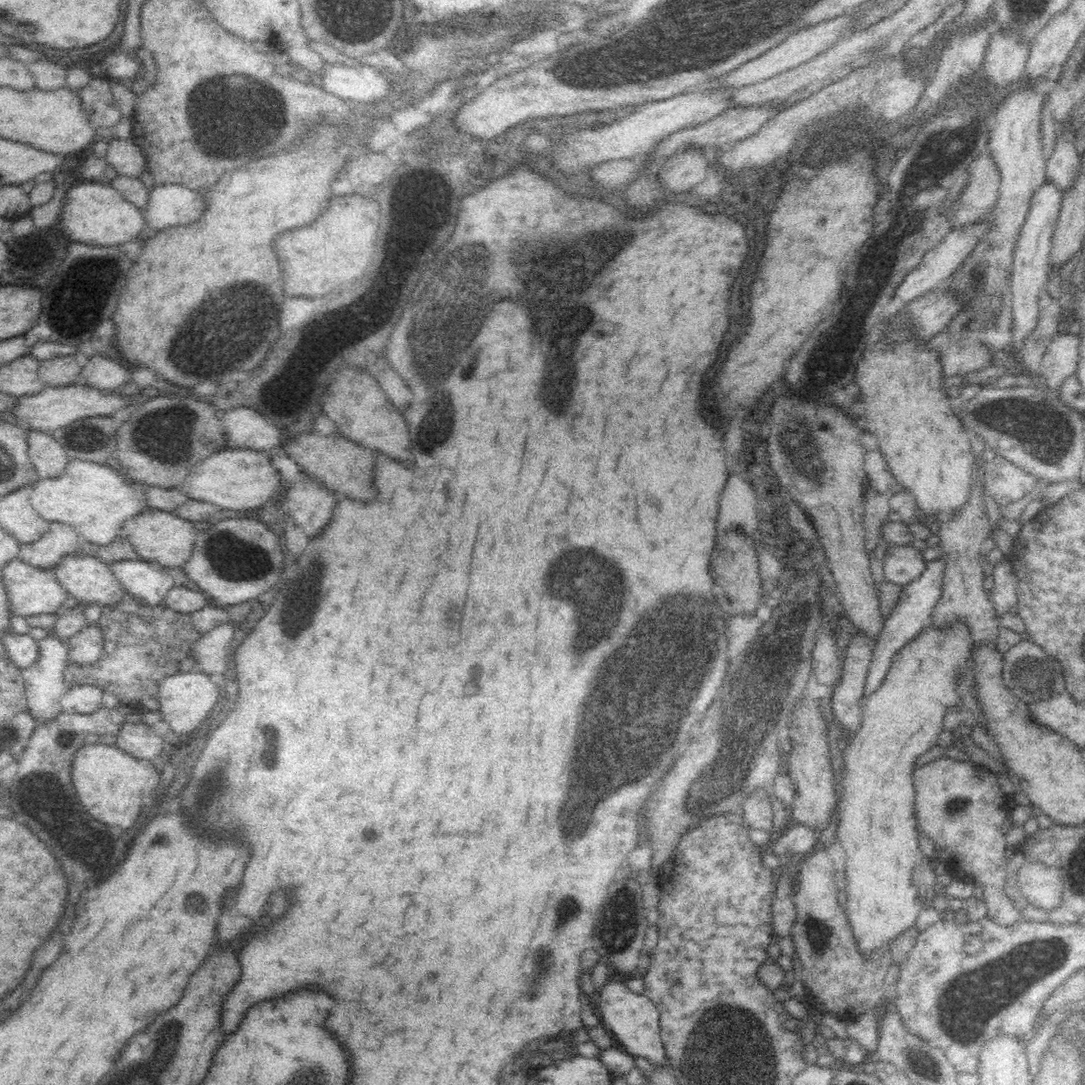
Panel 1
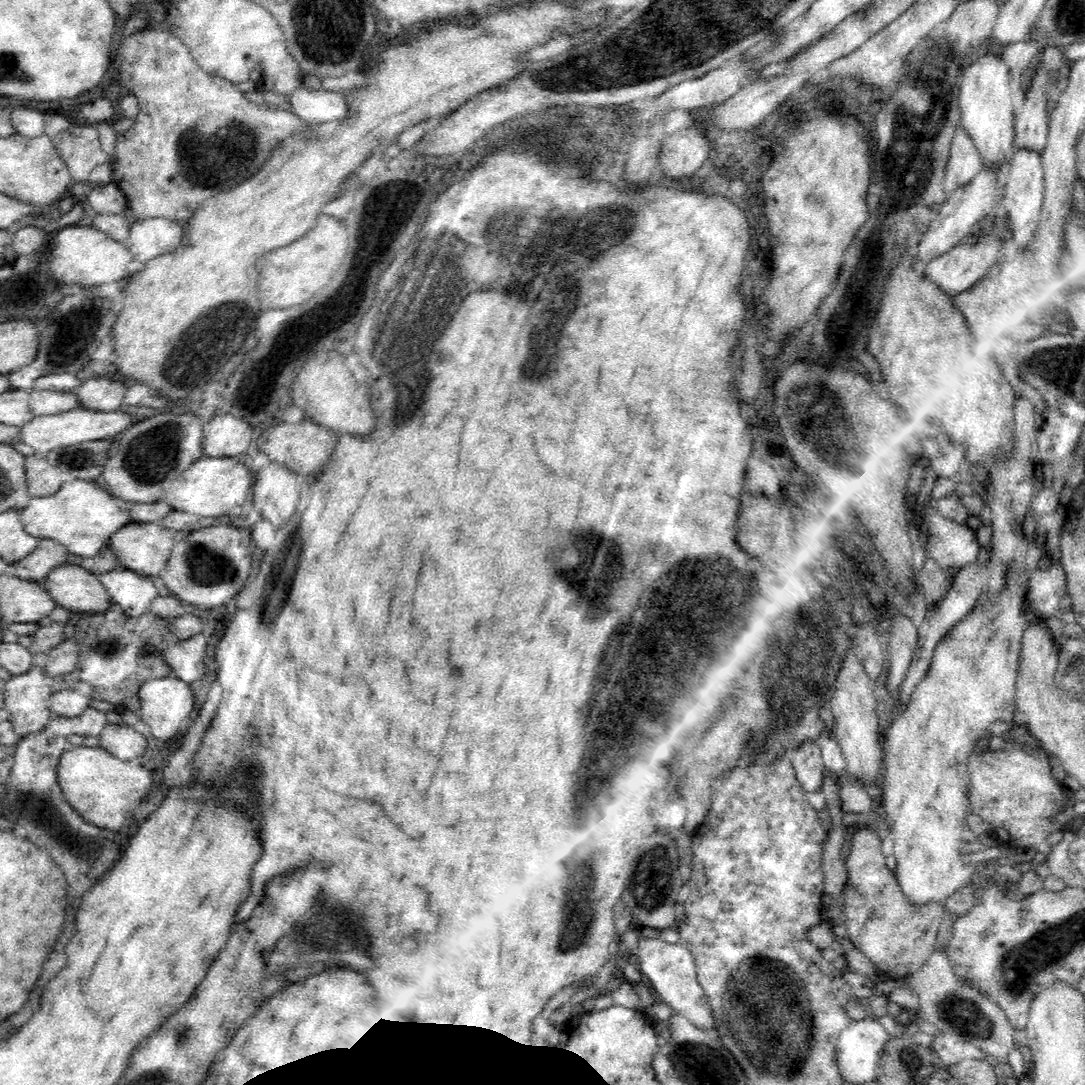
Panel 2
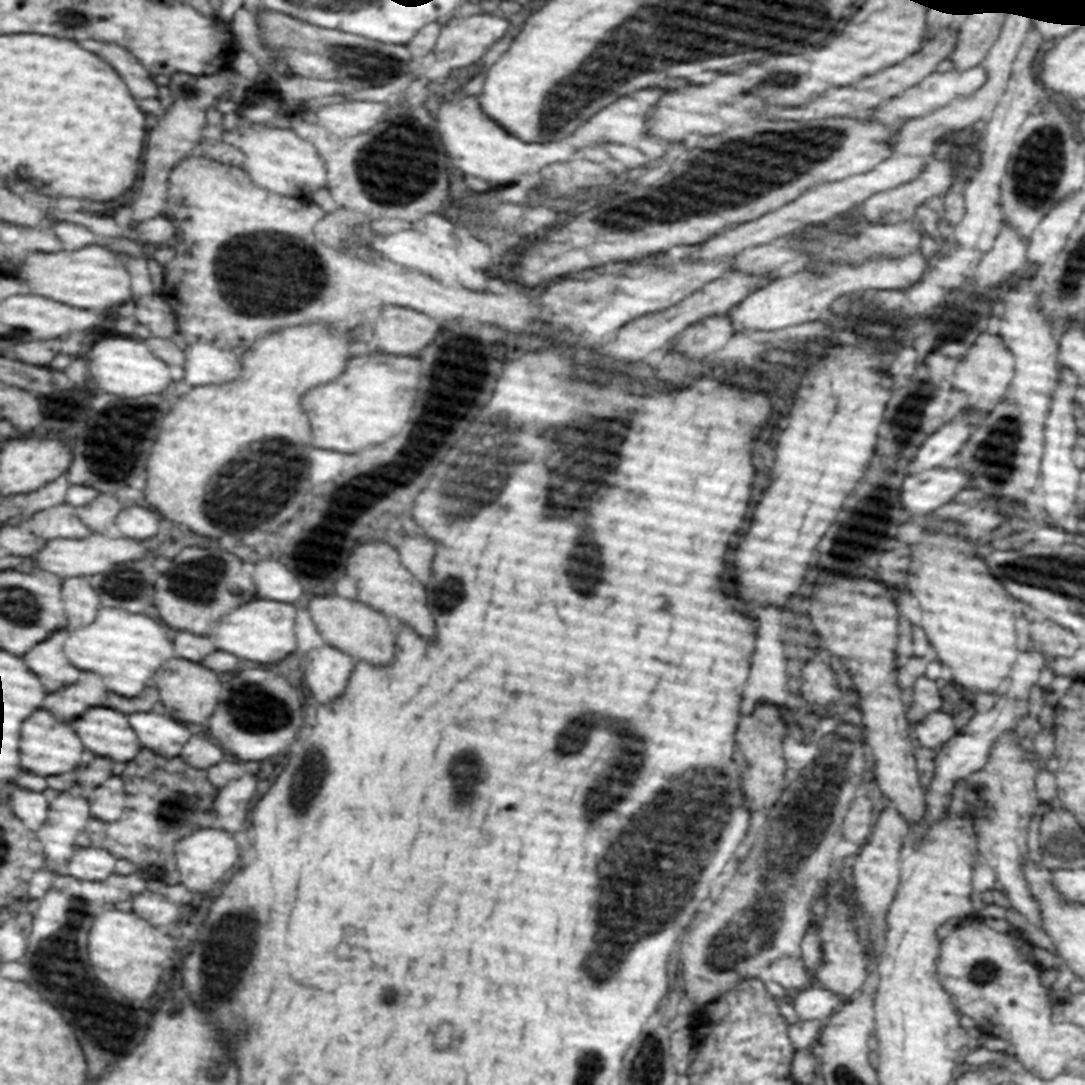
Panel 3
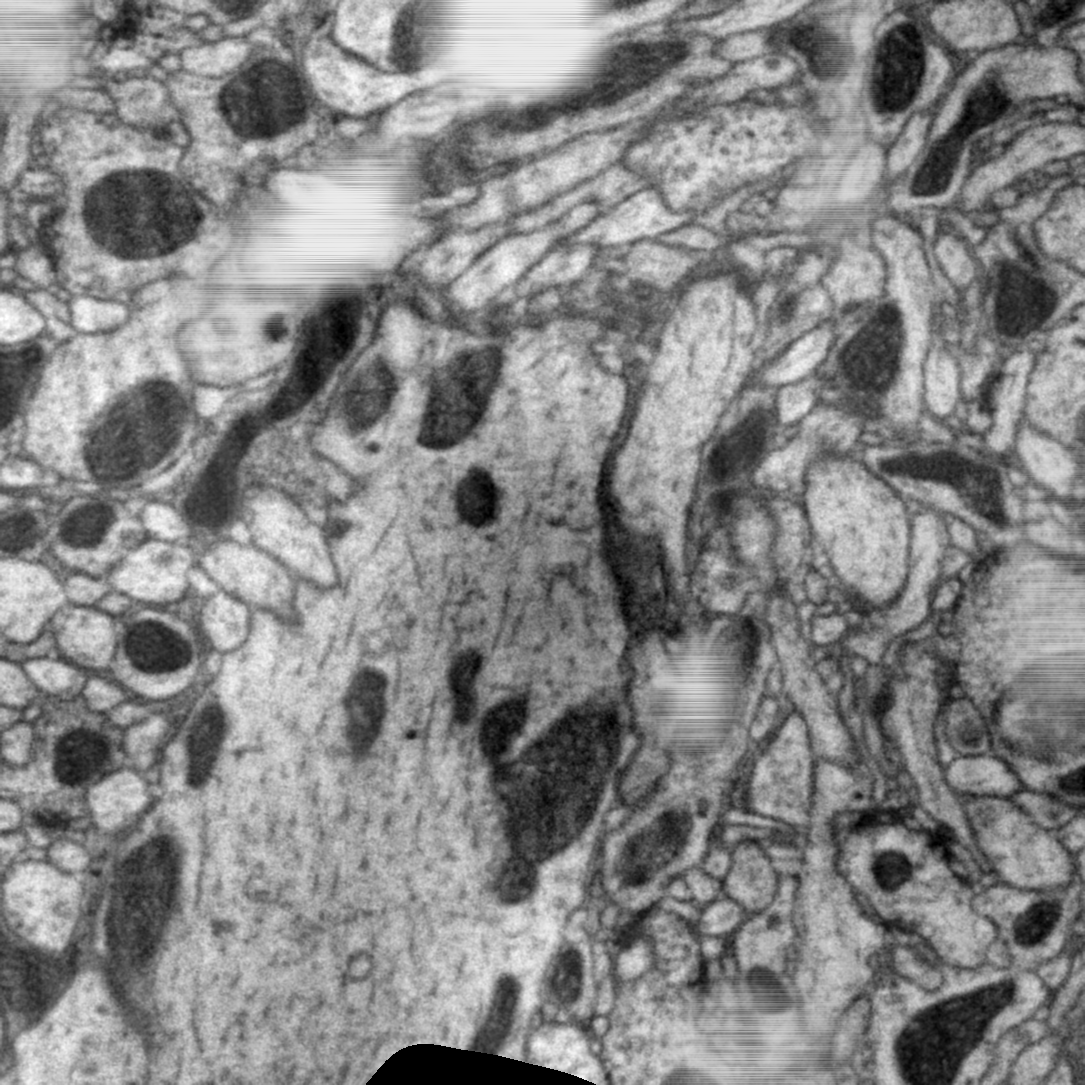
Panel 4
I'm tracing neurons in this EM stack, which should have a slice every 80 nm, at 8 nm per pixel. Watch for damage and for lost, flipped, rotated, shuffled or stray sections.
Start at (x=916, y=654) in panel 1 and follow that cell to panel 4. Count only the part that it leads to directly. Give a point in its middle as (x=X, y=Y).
(x=835, y=943)

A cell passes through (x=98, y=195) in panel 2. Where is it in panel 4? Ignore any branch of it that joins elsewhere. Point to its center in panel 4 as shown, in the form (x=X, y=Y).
(x=39, y=269)

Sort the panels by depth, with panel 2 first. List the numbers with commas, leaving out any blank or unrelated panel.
2, 1, 3, 4

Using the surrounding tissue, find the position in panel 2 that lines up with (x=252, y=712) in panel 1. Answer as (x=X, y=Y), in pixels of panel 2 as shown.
(x=231, y=717)

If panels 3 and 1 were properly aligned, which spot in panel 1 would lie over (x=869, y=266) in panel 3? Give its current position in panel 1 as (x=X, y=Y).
(x=851, y=105)

